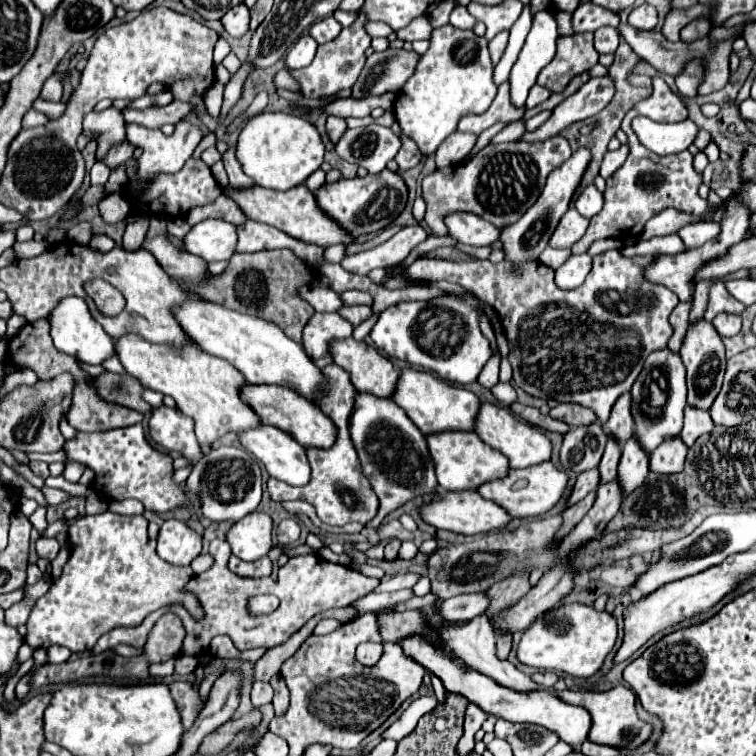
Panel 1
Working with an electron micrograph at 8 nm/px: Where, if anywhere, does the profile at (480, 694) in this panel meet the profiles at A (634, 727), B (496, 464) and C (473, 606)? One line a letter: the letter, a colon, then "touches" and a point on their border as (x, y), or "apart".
A: touches (575, 705)
B: apart
C: apart

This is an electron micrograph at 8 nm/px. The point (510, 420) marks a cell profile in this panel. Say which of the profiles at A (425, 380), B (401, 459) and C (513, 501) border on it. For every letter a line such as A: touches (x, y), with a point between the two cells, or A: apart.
A: touches (476, 416)
B: apart
C: touches (530, 466)

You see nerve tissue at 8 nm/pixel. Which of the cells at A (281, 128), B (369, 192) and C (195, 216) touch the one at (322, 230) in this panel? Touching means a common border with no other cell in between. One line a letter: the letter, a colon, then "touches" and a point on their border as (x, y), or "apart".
A: touches (276, 189)
B: touches (331, 217)
C: touches (238, 206)

